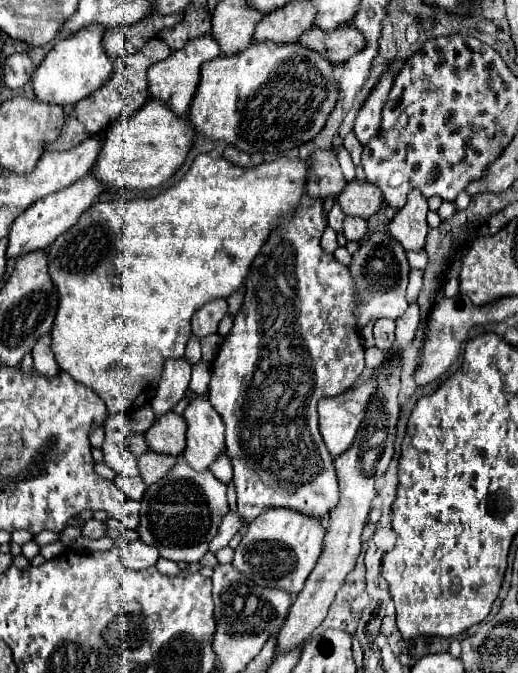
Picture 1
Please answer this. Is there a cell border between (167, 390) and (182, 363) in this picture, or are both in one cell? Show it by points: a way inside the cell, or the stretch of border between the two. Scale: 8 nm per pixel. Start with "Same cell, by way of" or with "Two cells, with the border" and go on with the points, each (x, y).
Same cell, by way of (167, 387)

